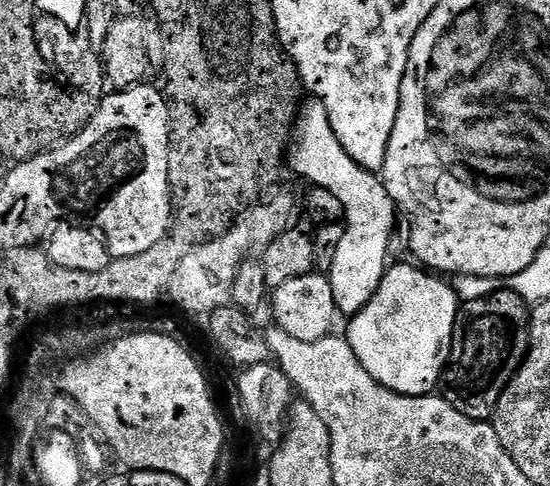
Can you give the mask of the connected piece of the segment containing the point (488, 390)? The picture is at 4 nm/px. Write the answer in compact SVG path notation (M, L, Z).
M508 289L482 300L468 300L458 318L458 341L450 362L452 383L446 397L454 409L475 422L487 422L495 415L498 400L528 355L532 316L529 303Z

